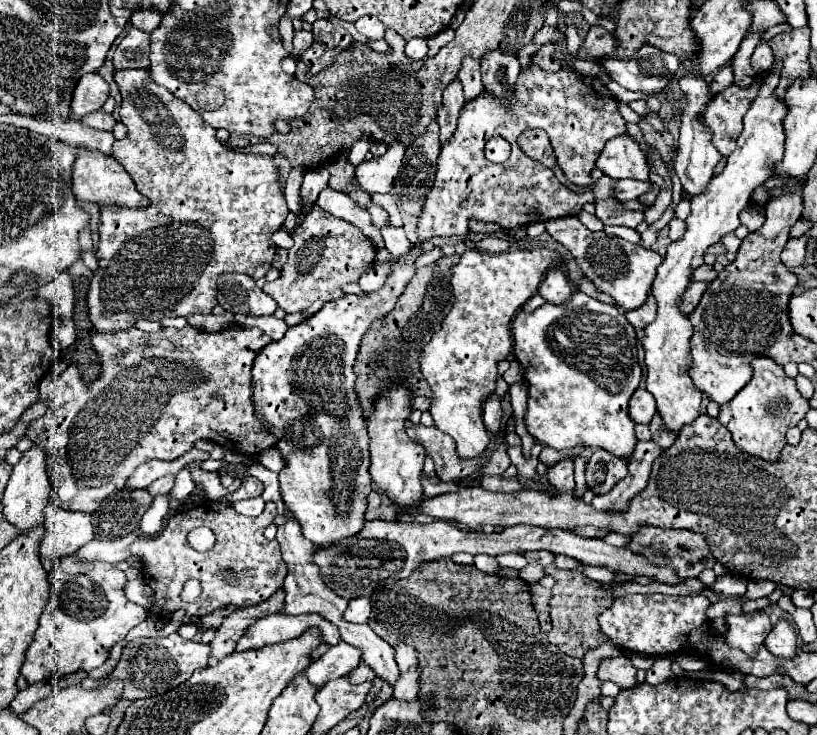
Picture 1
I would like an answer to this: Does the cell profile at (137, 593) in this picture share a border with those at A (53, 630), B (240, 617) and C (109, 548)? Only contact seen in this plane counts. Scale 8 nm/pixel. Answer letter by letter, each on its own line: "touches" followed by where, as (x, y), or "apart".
A: touches (132, 601)
B: apart
C: apart

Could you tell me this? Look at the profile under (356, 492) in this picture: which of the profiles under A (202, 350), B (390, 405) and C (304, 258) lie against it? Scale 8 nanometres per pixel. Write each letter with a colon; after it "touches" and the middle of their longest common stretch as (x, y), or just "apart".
A: touches (251, 394)
B: touches (368, 451)
C: touches (335, 299)

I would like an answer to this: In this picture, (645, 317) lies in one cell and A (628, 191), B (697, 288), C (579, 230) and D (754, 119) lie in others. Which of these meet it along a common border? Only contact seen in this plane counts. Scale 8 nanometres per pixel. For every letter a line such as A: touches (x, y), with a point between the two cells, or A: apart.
A: apart
B: apart
C: touches (640, 305)
D: touches (656, 310)

